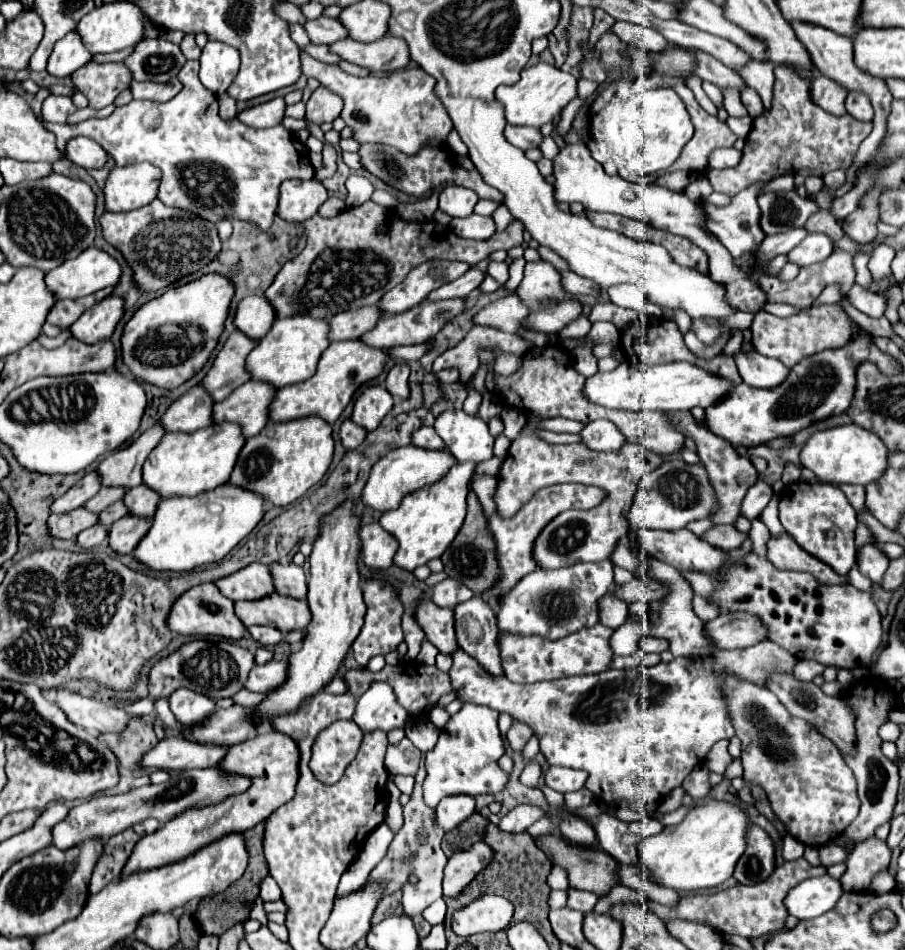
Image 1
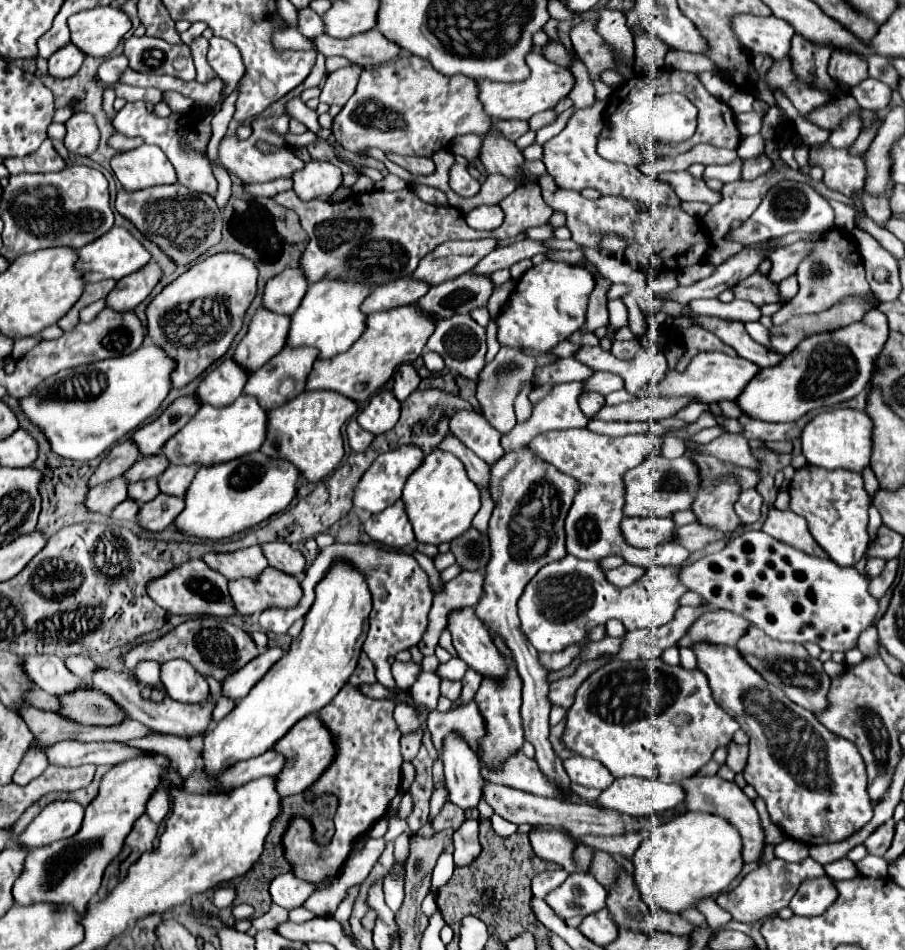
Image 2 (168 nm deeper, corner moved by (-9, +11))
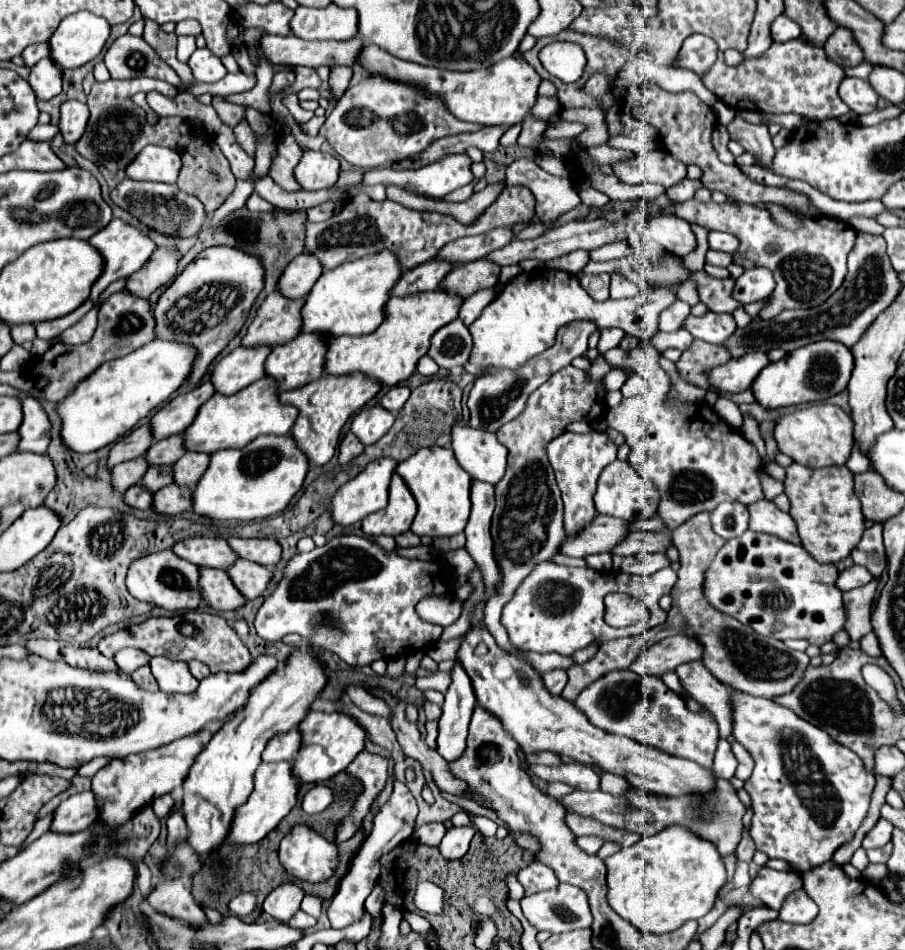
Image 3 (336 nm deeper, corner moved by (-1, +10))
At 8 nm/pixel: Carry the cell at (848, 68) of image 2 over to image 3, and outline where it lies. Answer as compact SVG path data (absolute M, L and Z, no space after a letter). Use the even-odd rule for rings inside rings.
M841 26L827 38L825 52L833 62L837 62L843 68L845 66L857 66L857 64L861 64L865 60L863 50L857 44L853 32L849 32L849 30L841 28Z

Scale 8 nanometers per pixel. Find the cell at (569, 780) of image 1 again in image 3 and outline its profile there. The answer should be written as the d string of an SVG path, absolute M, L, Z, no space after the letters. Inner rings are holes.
M569 762L569 764L561 764L553 768L531 764L531 770L535 776L539 776L545 782L559 780L563 784L569 784L573 790L589 790L589 792L599 790L599 774L595 772L595 768L587 764Z

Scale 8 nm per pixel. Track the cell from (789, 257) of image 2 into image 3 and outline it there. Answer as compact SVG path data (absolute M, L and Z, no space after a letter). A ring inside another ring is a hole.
M751 268L745 270L743 276L735 280L733 296L739 304L747 306L751 302L765 300L775 288L775 280L767 268Z

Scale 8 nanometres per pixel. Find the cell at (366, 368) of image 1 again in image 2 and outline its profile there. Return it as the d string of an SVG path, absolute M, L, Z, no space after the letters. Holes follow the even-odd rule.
M415 305L373 313L367 317L367 331L363 331L361 339L357 339L351 349L343 355L335 355L335 359L319 359L313 363L305 391L335 391L355 403L363 403L393 375L399 365L413 363L421 355L433 327L433 319L419 313Z

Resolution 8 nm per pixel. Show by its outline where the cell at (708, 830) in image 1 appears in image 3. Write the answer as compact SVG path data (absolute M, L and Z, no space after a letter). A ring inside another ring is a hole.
M669 826L655 836L641 838L637 844L619 850L617 854L603 860L607 866L607 902L609 906L635 928L647 934L669 934L677 930L687 920L703 918L715 904L717 892L725 884L725 866L723 858L715 846L683 826Z

